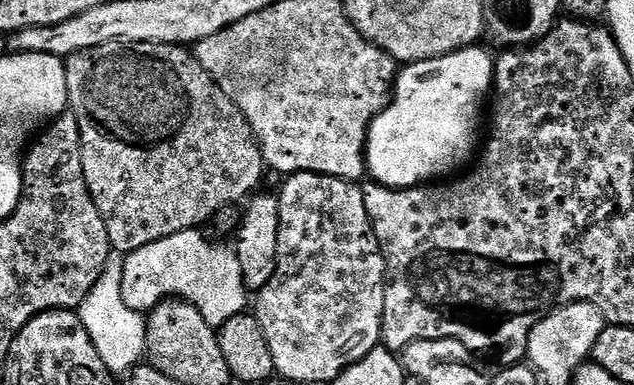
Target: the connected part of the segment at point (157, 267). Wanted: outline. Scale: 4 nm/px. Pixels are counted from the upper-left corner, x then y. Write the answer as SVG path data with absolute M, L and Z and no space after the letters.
M201 228L183 230L179 234L159 238L159 242L151 242L151 246L139 246L139 250L128 253L123 266L123 302L127 302L131 310L148 314L158 304L164 304L174 298L184 300L185 303L198 308L203 318L207 318L207 322L215 330L220 330L231 318L242 315L246 311L247 289L236 251L230 245L228 248L225 244L208 240L203 233Z

